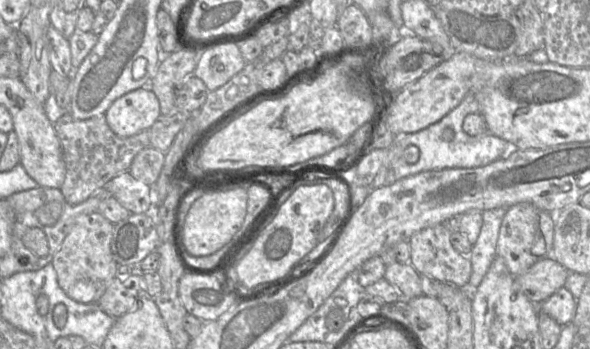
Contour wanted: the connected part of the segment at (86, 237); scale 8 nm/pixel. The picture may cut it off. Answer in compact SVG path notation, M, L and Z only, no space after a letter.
M99 212L81 216L54 255L51 263L59 286L71 299L79 303L98 303L116 277L119 265L111 253L113 226Z

